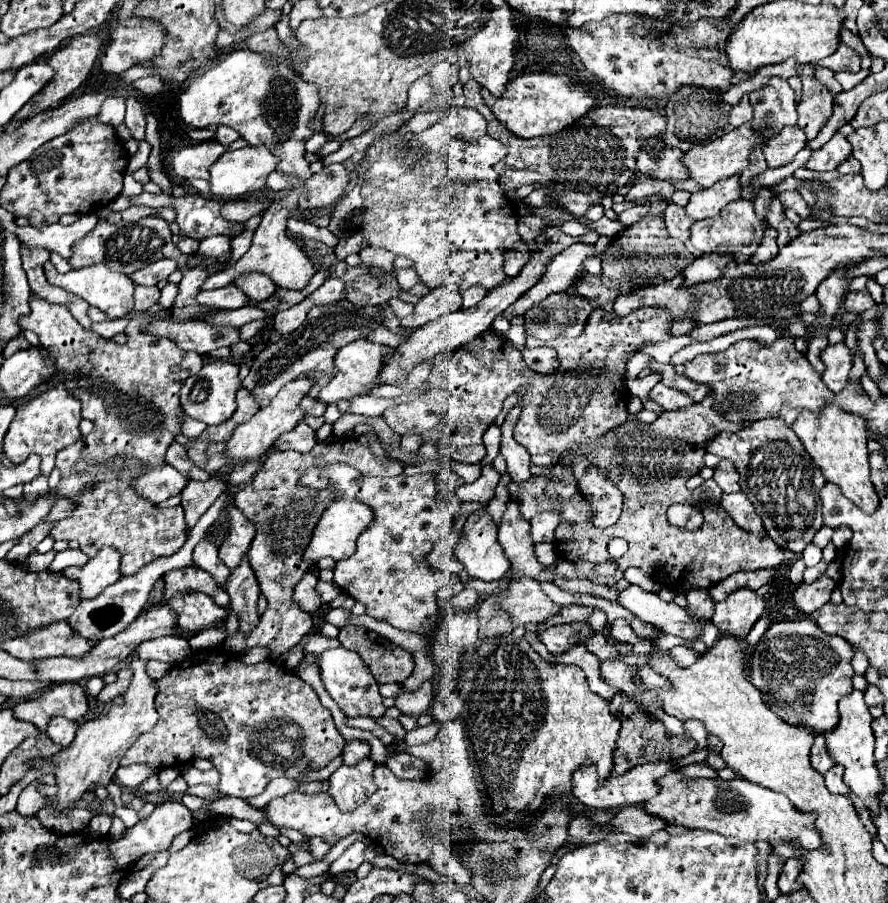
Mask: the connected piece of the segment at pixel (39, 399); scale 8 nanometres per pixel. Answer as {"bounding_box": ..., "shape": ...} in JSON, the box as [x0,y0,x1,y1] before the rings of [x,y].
{"bounding_box":[3,383,80,475],"shape":[[[56,383],[50,389],[30,397],[22,405],[16,407],[14,423],[10,425],[3,441],[3,450],[12,463],[22,463],[28,459],[30,453],[38,453],[42,457],[40,473],[50,475],[54,469],[56,453],[80,439],[78,423],[80,423],[80,401],[70,395],[64,383]]]}

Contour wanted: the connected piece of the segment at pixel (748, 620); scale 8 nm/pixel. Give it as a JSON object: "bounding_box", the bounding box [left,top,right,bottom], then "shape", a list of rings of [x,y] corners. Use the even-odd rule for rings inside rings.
{"bounding_box":[712,589,766,639],"shape":[[[736,589],[724,601],[714,601],[712,623],[722,631],[744,639],[756,619],[762,615],[766,603],[756,591]]]}

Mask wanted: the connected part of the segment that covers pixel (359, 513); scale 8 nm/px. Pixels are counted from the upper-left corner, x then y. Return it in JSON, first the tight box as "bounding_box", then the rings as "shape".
{"bounding_box":[304,501,374,563],"shape":[[[334,501],[324,513],[322,519],[318,521],[314,535],[310,539],[310,545],[304,551],[304,559],[310,559],[312,563],[316,563],[320,557],[332,557],[334,561],[346,559],[356,551],[356,539],[362,531],[366,531],[370,527],[370,523],[374,521],[374,511],[370,507],[366,507],[366,503],[362,501]]]}

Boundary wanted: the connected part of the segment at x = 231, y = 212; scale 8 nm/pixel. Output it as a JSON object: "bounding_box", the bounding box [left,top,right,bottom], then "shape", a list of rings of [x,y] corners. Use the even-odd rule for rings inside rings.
{"bounding_box":[222,199,268,223],"shape":[[[234,199],[226,201],[222,207],[222,217],[236,223],[246,223],[250,217],[264,213],[268,209],[266,201],[246,201],[246,199]]]}

